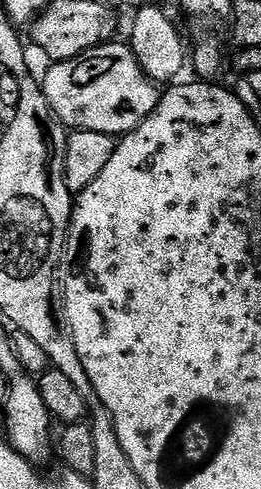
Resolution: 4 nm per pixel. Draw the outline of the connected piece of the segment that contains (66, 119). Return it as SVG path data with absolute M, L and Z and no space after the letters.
M112 41L102 43L100 47L89 49L72 59L60 63L52 62L51 68L41 75L41 86L53 113L60 123L68 129L105 133L112 137L128 135L145 117L149 117L159 104L160 88L145 74L137 57L126 42Z

